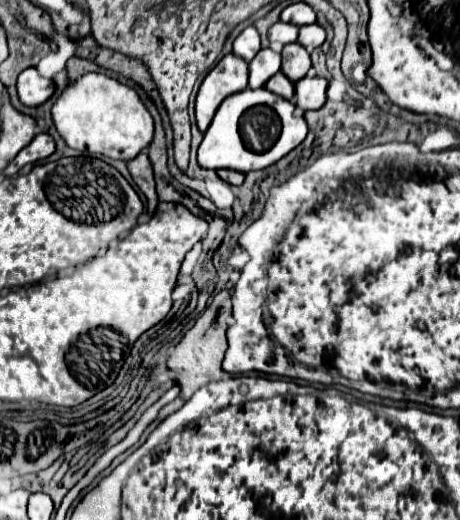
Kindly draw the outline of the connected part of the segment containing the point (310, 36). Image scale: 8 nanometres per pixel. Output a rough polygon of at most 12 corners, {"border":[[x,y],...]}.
{"border":[[318,24],[300,28],[298,42],[308,52],[326,40]]}

